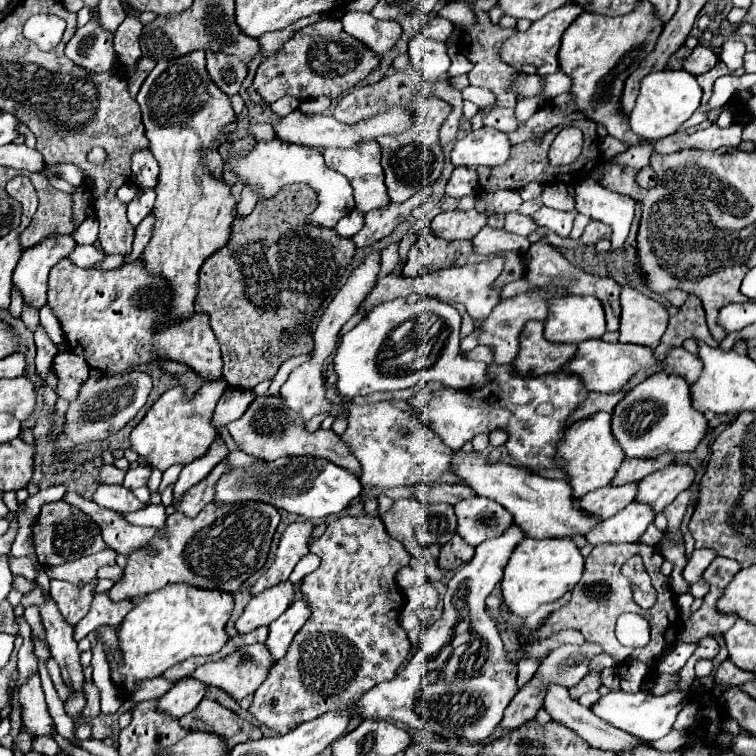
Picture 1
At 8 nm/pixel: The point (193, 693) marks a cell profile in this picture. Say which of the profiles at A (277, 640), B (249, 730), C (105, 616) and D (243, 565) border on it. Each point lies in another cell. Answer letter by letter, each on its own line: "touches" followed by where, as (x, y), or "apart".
A: apart
B: touches (193, 709)
C: apart
D: apart

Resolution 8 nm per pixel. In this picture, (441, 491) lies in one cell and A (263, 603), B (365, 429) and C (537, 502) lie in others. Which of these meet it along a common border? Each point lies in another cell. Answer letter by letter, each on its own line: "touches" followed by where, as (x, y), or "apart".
A: apart
B: touches (426, 484)
C: touches (469, 486)

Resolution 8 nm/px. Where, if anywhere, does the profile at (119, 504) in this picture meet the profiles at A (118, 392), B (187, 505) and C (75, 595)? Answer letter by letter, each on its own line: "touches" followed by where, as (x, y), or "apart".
A: apart
B: apart
C: apart

